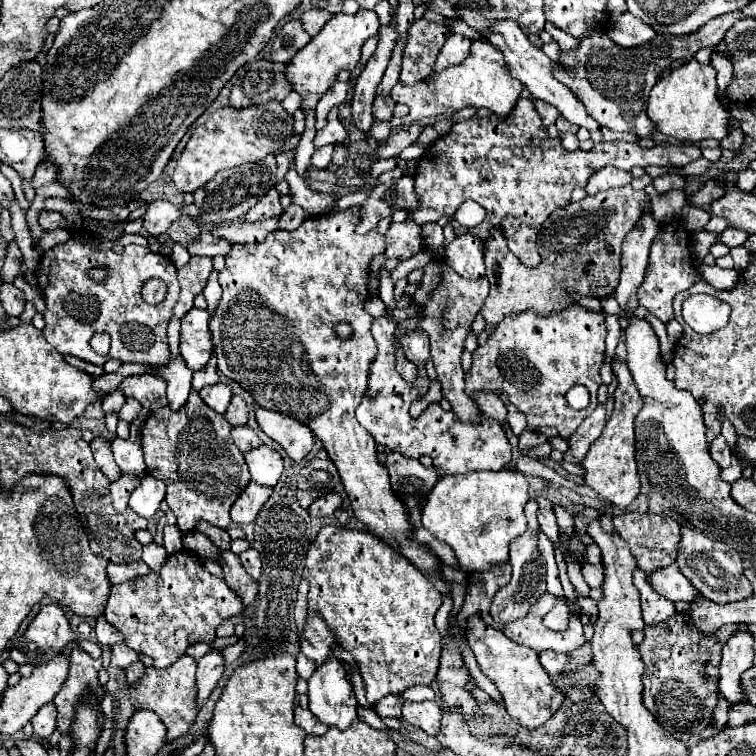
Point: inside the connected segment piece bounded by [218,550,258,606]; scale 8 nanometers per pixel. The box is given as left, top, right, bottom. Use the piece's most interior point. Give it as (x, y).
(235, 576)

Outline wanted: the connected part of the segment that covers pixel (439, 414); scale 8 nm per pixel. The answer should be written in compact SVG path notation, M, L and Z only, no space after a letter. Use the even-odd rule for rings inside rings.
M390 309L386 314L376 318L372 324L372 334L378 346L378 354L370 364L368 372L368 388L360 406L356 408L358 422L374 436L376 444L388 446L392 452L400 452L408 458L420 458L430 456L434 460L434 468L438 470L440 478L450 474L468 474L474 470L504 470L512 462L512 448L508 444L508 438L502 430L502 426L484 414L480 414L480 422L462 422L454 412L446 412L440 408L440 404L430 404L426 412L414 420L408 414L410 404L422 396L420 390L428 390L428 376L416 376L416 382L412 386L402 378L395 369L394 351L397 342L404 352L404 356L424 368L426 360L430 358L430 340L424 330L412 330L395 334L397 323L391 319Z

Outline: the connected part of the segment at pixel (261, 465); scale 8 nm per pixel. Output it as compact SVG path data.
M260 446L248 454L244 454L246 464L250 468L252 480L256 484L262 486L276 486L282 472L284 472L284 460L280 456L280 452L268 448L268 446Z

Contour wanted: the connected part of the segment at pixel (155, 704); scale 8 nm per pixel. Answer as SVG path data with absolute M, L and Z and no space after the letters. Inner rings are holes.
M182 656L172 666L158 670L158 668L146 668L146 674L130 686L130 702L132 706L152 710L160 716L160 720L166 726L166 742L170 744L178 736L186 734L190 726L194 724L198 710L196 710L196 662L190 656Z

